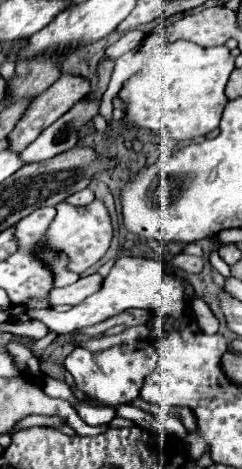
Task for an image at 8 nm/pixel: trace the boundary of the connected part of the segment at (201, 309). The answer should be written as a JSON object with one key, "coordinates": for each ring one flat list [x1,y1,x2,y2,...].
{"coordinates":[[197,298,197,300,191,302,191,310,193,310,193,314,197,318,197,324,199,324,199,328,203,332,207,332,207,334,215,334,217,332,219,322,217,322,217,318,213,316,213,312,209,310,209,306,201,298]]}

